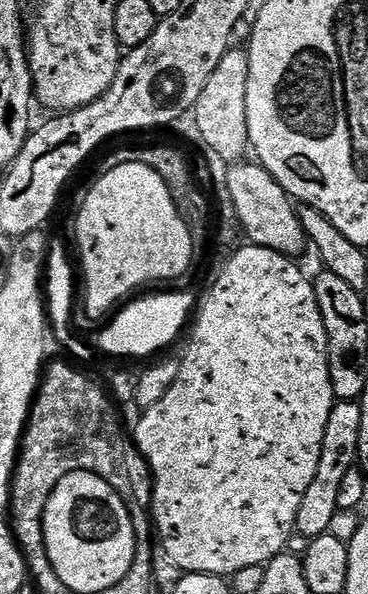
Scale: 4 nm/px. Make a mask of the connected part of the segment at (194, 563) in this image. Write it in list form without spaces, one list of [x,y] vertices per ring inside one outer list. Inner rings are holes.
[[[242,245],[221,264],[222,272],[218,280],[211,285],[210,292],[200,299],[192,323],[194,332],[190,335],[186,356],[181,356],[180,373],[172,389],[168,389],[168,393],[164,393],[156,405],[145,408],[134,427],[133,446],[146,459],[154,478],[152,512],[154,523],[158,526],[156,539],[159,544],[162,542],[167,557],[179,567],[179,572],[231,577],[237,571],[246,571],[249,567],[261,568],[277,555],[283,554],[287,550],[286,542],[290,534],[295,534],[300,501],[304,501],[304,493],[308,493],[308,485],[312,485],[312,477],[316,477],[316,465],[320,465],[320,449],[324,445],[324,429],[328,429],[328,417],[336,400],[328,373],[328,337],[324,329],[324,317],[320,317],[320,305],[316,305],[313,282],[308,275],[306,279],[305,273],[294,263],[297,262],[293,258],[267,247]]]

